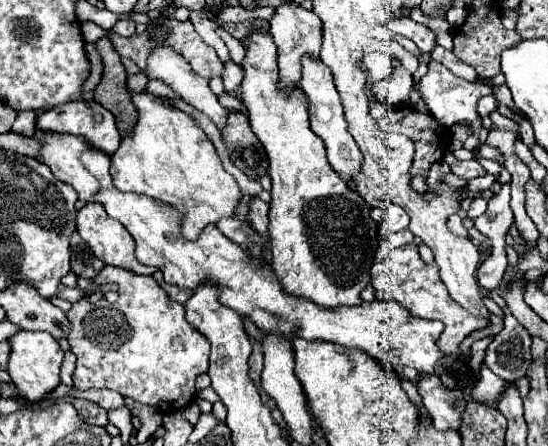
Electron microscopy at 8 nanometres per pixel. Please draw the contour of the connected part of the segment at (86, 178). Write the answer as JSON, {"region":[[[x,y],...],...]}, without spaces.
{"region":[[[36,129],[32,135],[38,143],[40,143],[40,153],[38,153],[38,161],[44,163],[46,167],[50,167],[50,171],[54,173],[54,177],[62,183],[68,183],[76,189],[78,199],[84,203],[100,203],[104,205],[106,213],[112,219],[118,219],[128,233],[134,237],[136,241],[136,257],[140,263],[144,265],[152,265],[158,267],[164,273],[164,281],[172,283],[180,289],[190,289],[196,291],[202,283],[212,281],[218,291],[220,297],[218,301],[230,309],[234,309],[242,319],[250,319],[262,333],[276,333],[282,335],[286,341],[292,341],[294,337],[302,337],[306,341],[328,341],[328,343],[336,343],[342,345],[346,349],[360,349],[366,355],[370,355],[372,359],[380,361],[388,371],[392,371],[394,375],[400,375],[402,379],[408,379],[412,383],[416,383],[416,379],[420,379],[422,373],[434,373],[436,363],[442,359],[442,351],[438,349],[436,341],[444,329],[444,325],[440,321],[428,321],[428,319],[420,319],[414,317],[412,313],[408,313],[400,303],[396,301],[362,301],[360,305],[352,305],[352,307],[336,307],[336,309],[326,309],[316,305],[310,299],[304,297],[296,297],[286,293],[280,287],[280,281],[272,269],[270,263],[266,263],[264,259],[250,259],[248,251],[242,249],[240,245],[232,243],[228,237],[224,237],[216,225],[206,227],[206,231],[202,231],[202,235],[196,241],[186,241],[180,235],[180,213],[172,211],[172,207],[164,207],[160,203],[156,203],[154,199],[148,199],[144,195],[136,195],[136,193],[122,193],[114,187],[112,177],[108,173],[110,167],[110,155],[106,155],[104,151],[92,147],[90,143],[86,143],[86,139],[76,137],[76,135],[58,135],[58,133],[48,133],[48,131],[40,131]]]}

